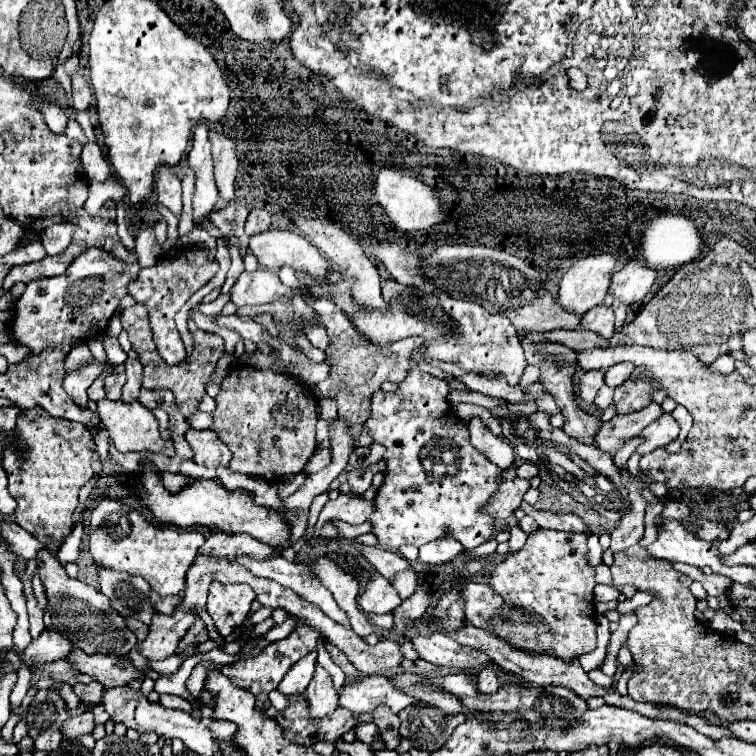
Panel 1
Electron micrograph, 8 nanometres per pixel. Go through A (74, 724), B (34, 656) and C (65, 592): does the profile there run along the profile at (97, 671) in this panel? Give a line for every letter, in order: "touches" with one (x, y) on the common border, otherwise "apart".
A: apart
B: touches (70, 652)
C: touches (111, 654)

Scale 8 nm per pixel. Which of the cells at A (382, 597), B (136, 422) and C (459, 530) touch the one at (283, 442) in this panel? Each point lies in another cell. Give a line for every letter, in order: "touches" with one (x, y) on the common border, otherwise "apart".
A: apart
B: apart
C: apart

